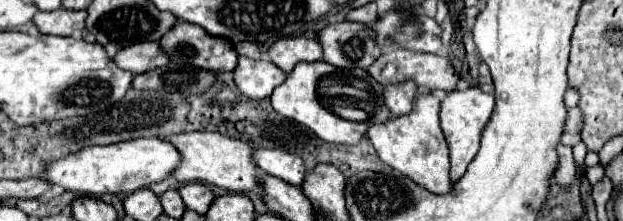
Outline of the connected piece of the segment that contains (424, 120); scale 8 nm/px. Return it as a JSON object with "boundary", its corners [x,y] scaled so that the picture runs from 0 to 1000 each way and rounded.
{"boundary":[[[677,421],[668,439],[665,502],[648,529],[629,529],[623,557],[604,566],[591,584],[591,629],[600,656],[613,738],[674,828],[681,855],[693,873],[722,873],[729,828],[722,819],[722,719],[719,656],[706,584],[706,457],[690,421]]]}

